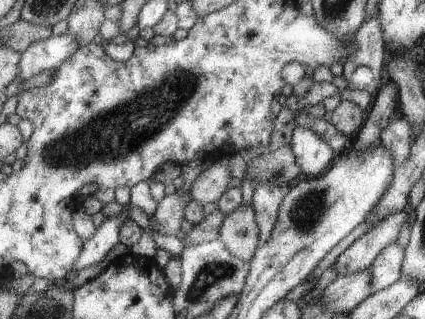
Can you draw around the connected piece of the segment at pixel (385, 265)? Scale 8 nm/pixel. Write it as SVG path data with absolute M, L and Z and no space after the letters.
M398 242L388 245L371 265L372 289L374 293L394 285L402 277L405 249Z

